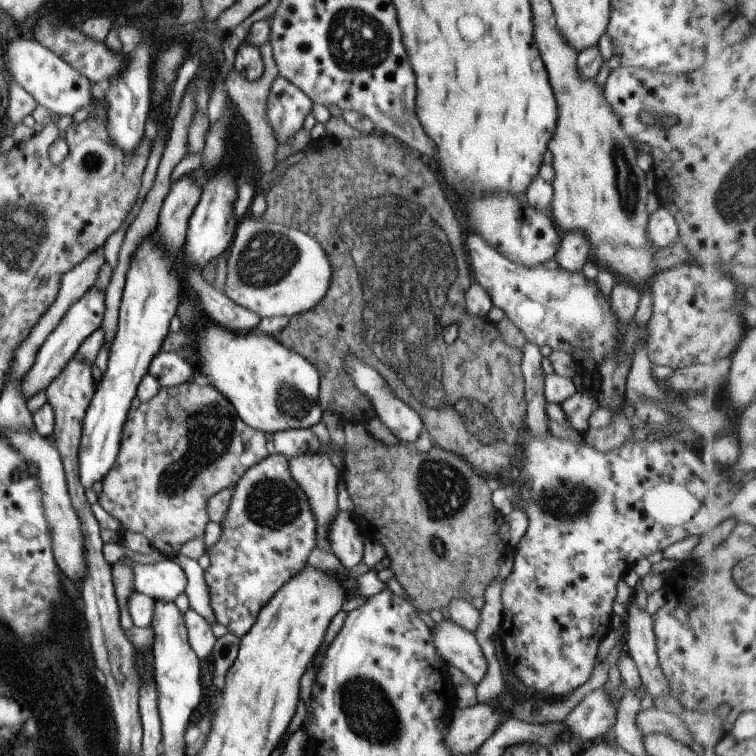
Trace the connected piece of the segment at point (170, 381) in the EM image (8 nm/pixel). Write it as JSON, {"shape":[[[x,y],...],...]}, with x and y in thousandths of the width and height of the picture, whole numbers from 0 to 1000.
{"shape":[[[212,464],[204,472],[196,493],[208,500],[214,512],[226,512],[249,505],[258,487],[249,475],[241,475],[233,467]]]}

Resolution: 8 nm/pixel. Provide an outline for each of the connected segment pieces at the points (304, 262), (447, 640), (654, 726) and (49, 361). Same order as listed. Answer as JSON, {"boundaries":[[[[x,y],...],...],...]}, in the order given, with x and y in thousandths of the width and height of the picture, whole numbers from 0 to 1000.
{"boundaries":[[[[335,286],[317,291],[299,340],[299,392],[347,422],[403,414],[437,381],[439,352],[430,331],[409,310],[374,295]]],[[[587,819],[569,831],[569,847],[590,881],[601,881],[619,896],[616,910],[607,915],[610,931],[623,934],[627,910],[643,894],[646,878],[630,847],[630,836],[616,836],[611,828]]],[[[862,935],[856,939],[847,939],[841,947],[841,960],[847,971],[853,975],[856,971],[884,971],[892,979],[902,981],[905,987],[918,987],[918,979],[907,958],[899,947],[893,943],[877,940]]],[[[122,377],[119,384],[103,399],[98,399],[93,405],[93,410],[85,415],[85,421],[74,431],[74,437],[69,437],[69,442],[61,447],[61,452],[50,463],[45,484],[26,504],[32,529],[40,529],[50,520],[61,519],[66,505],[71,505],[82,495],[82,489],[90,484],[90,479],[99,472],[101,466],[108,458],[108,452],[130,437],[140,413],[139,394],[139,384],[132,384],[132,381]]]]}

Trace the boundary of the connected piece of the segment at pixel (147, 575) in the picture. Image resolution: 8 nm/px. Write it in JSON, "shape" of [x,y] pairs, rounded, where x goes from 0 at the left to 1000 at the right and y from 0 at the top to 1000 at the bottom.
{"shape":[[[222,735],[206,746],[176,745],[177,775],[202,794],[233,794],[245,783],[247,765],[241,750]]]}

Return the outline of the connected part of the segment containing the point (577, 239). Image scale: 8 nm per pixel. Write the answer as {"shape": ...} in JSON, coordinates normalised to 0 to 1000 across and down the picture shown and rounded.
{"shape":[[[749,307],[733,341],[743,357],[771,360],[775,344],[783,339],[782,328],[780,320],[767,307]]]}

